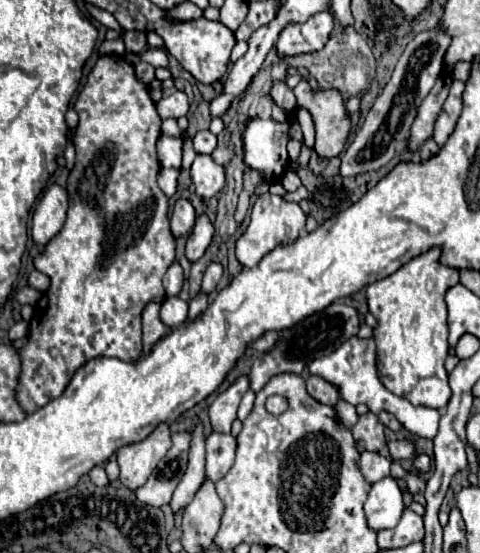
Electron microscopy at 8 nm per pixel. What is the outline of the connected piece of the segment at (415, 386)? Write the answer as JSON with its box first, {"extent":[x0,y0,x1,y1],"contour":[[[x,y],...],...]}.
{"extent":[366,249,458,409],"contour":[[[440,249],[402,265],[396,273],[366,287],[370,313],[376,317],[376,365],[378,379],[394,395],[406,397],[412,405],[442,409],[450,401],[450,385],[444,369],[448,355],[448,327],[444,311],[444,291],[458,283],[458,271],[438,263]]]}

